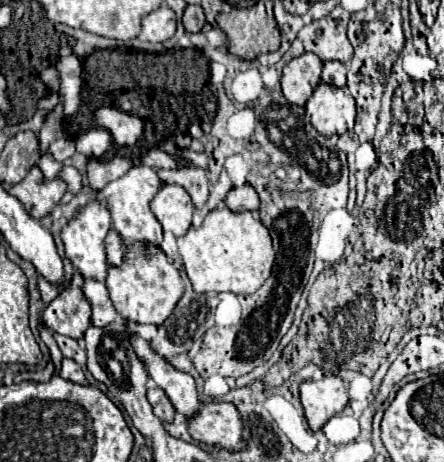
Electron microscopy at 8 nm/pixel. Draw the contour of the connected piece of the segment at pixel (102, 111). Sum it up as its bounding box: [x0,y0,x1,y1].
[92,106,144,146]

